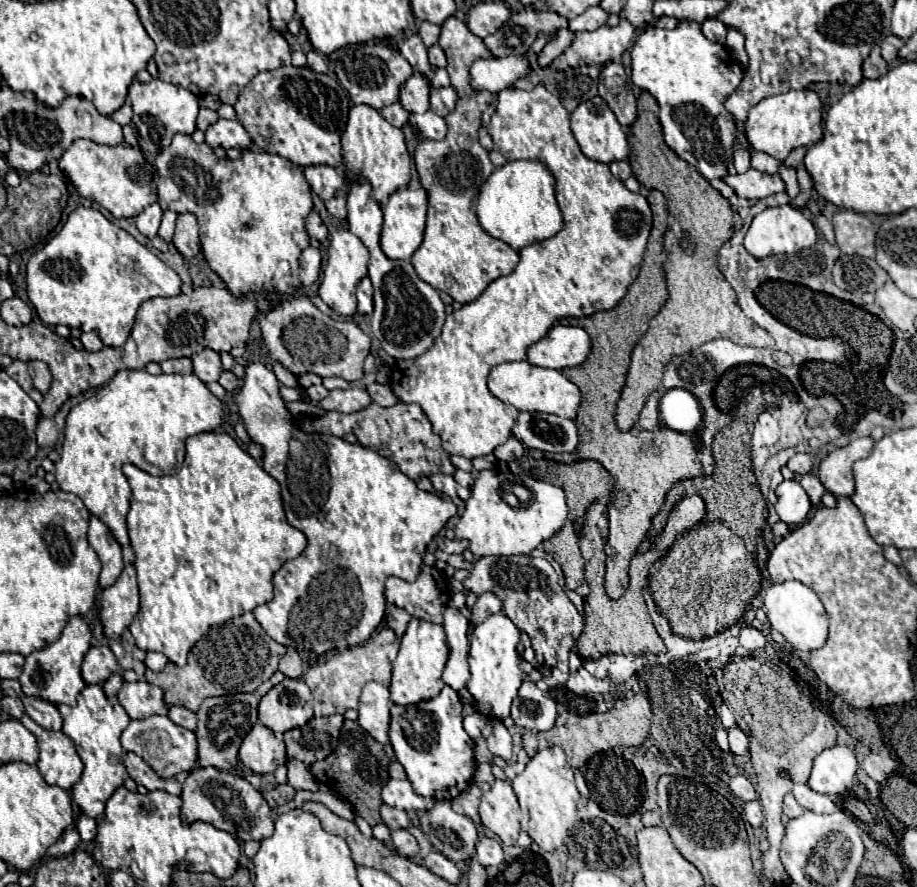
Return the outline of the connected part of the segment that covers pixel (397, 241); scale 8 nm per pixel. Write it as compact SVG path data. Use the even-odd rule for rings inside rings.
M400 188L396 190L390 200L382 206L384 212L384 230L382 230L382 250L392 260L410 260L416 248L422 244L424 238L424 224L426 224L426 206L428 206L428 192L424 188Z

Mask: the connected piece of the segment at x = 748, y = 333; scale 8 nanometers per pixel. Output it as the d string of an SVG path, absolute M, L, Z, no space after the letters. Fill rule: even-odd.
M642 92L638 98L638 118L628 134L628 162L644 188L660 190L668 200L668 232L664 234L664 250L668 258L664 262L664 270L670 296L662 310L650 320L648 332L634 346L632 364L626 374L626 386L616 410L616 424L622 432L630 430L638 422L648 396L662 386L660 364L666 364L672 356L686 354L714 338L728 338L736 344L756 348L774 346L774 338L744 316L738 306L736 292L722 276L716 262L720 246L743 227L743 219L738 213L732 212L730 202L718 190L714 190L694 166L684 162L674 150L666 146L662 138L662 126L656 116L658 112L654 110L658 110L654 96Z

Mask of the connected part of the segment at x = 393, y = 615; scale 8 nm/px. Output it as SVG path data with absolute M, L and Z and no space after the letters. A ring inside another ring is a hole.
M392 606L390 614L386 616L386 624L396 632L398 638L402 638L402 634L406 632L406 626L408 626L410 620L412 620L412 616L406 610L400 610L396 606Z

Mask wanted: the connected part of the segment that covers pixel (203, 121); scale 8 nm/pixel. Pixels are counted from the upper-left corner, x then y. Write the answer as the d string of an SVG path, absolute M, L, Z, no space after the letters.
M200 108L200 114L198 114L198 120L196 120L196 128L198 130L206 130L210 124L214 124L218 120L218 114L214 110L208 110L208 108Z

